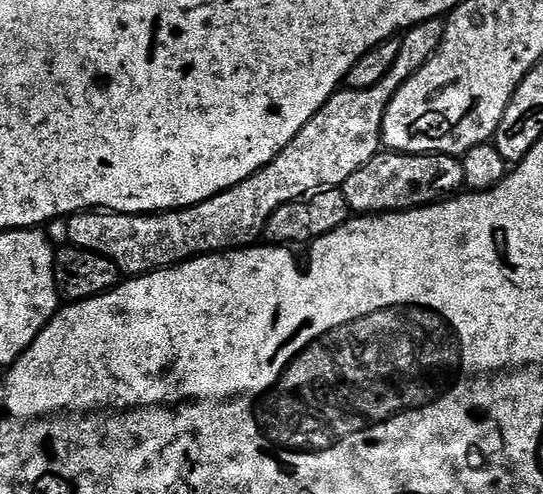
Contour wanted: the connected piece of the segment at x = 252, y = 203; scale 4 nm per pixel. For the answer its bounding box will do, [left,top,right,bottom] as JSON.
[66,18,446,276]

